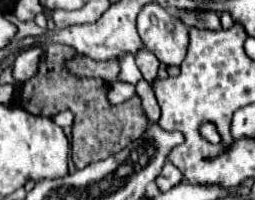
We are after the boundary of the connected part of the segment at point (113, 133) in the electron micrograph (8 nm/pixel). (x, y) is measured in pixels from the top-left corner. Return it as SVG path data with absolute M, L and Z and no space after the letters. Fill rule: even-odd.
M42 59L38 75L22 85L20 89L20 107L28 113L54 113L54 111L72 111L72 161L76 169L84 169L94 161L102 161L118 151L122 151L132 139L138 139L150 125L142 101L138 95L126 101L126 105L110 105L106 99L108 85L102 79L82 79L66 69L68 59Z

